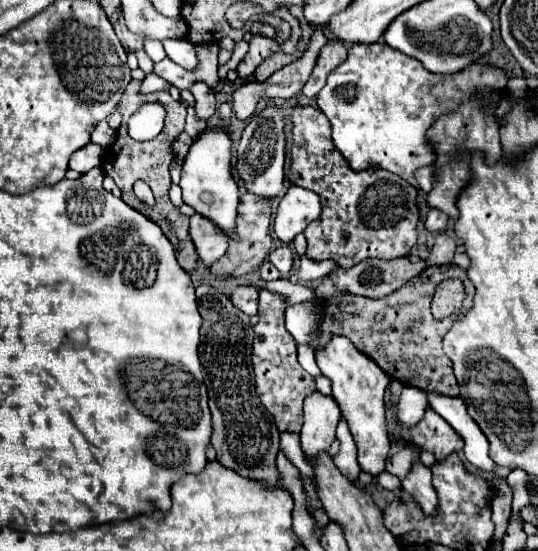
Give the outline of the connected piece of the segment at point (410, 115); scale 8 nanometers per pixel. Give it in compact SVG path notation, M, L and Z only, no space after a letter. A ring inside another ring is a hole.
M354 44L348 58L336 68L318 94L318 108L332 124L332 140L354 170L384 168L416 184L414 172L432 164L436 154L428 148L428 128L434 120L460 106L460 100L484 100L496 104L502 98L508 76L502 68L474 64L456 76L428 72L420 60L388 48L388 44ZM478 78L494 78L494 84L478 84Z

